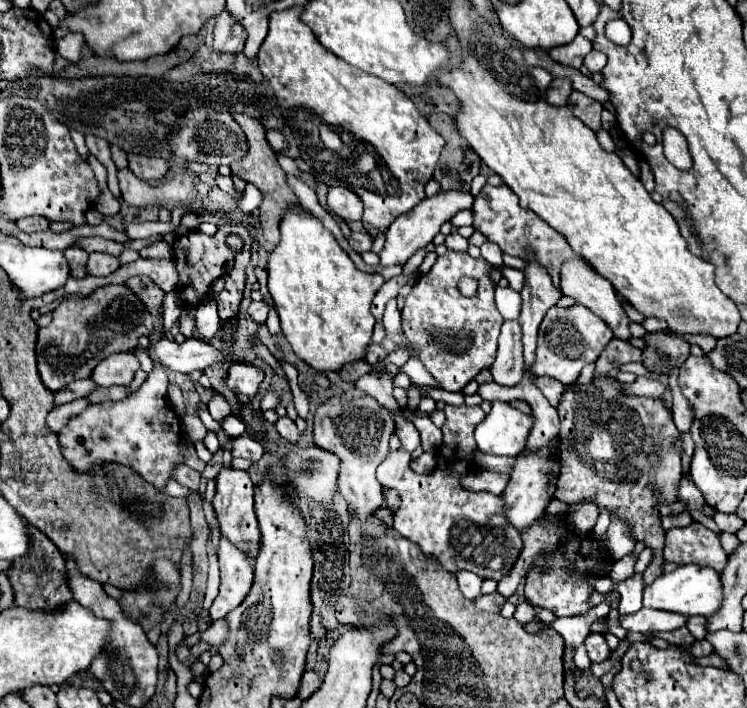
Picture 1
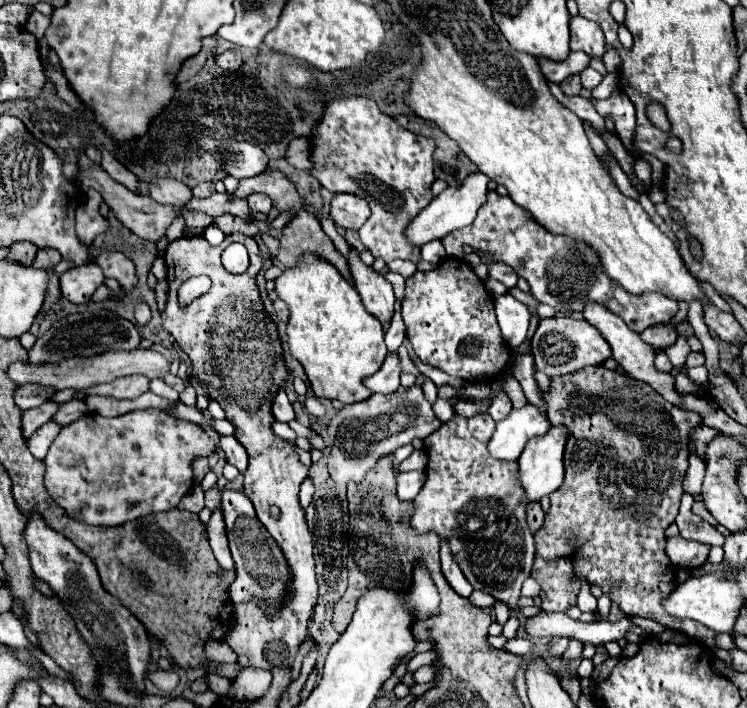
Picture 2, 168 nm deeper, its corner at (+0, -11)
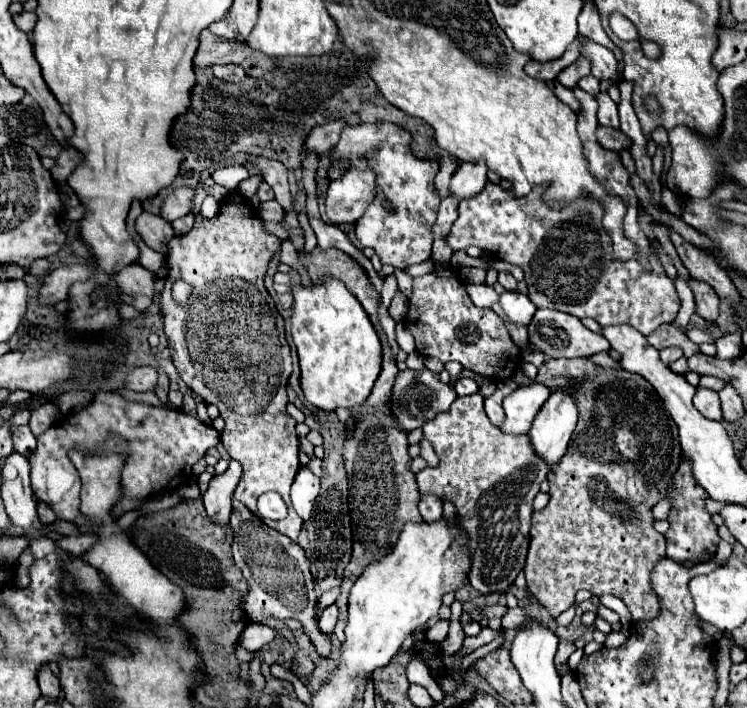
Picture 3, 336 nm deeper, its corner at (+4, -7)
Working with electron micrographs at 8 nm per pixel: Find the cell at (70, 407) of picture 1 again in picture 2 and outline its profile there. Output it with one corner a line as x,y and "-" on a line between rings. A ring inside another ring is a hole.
46,422
44,426
40,426
30,438
28,438
28,450
38,458
42,460
52,444
52,440
56,438
56,434
60,432
60,426
56,422

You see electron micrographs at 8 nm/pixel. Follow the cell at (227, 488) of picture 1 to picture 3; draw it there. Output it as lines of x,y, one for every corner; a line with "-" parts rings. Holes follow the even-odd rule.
232,502
232,518
230,528
234,530
234,544
232,554
236,568
242,570
248,592
242,600
242,610
250,618
250,622
266,622
270,618
276,620
288,620
296,618
302,622
302,628
316,644
318,652
322,656
330,654
330,638
318,630
318,624
314,620
316,616
316,594
314,594
314,582
310,574
310,564
304,556
304,550
290,542
280,532
268,528
256,514
252,514
242,502

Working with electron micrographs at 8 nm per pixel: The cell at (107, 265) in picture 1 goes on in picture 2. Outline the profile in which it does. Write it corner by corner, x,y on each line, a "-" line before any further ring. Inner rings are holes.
82,264
76,268
66,270
60,276
60,292
64,298
68,298
74,304
88,302
96,288
104,282
104,274
98,268
98,264

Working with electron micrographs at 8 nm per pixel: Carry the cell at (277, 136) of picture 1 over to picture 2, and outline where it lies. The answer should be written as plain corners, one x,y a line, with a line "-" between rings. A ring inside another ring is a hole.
294,138
286,150
286,160
300,170
310,170
310,138

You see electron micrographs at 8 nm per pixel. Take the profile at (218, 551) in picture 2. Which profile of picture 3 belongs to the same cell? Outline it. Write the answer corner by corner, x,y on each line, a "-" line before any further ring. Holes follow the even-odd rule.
230,460
230,466
224,474
214,476
208,484
208,490
202,496
206,514
210,520
214,520
216,526
228,526
230,514
232,514
232,494
240,480
242,466
236,460

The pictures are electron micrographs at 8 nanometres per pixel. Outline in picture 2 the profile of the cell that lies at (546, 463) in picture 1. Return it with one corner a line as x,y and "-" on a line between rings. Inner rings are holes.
550,426
550,430
542,436
536,436
534,440
528,440
522,456
518,458
520,464
520,484
526,490
526,496
530,502
540,500
542,496
552,494
564,480
564,446
568,440
568,428
566,426

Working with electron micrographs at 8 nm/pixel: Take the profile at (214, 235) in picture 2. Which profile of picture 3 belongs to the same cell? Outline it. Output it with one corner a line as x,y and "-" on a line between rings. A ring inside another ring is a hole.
206,196
206,200
202,202
202,208
200,208
200,216
210,220
210,218
214,218
218,214
218,210
220,210
220,204
212,196

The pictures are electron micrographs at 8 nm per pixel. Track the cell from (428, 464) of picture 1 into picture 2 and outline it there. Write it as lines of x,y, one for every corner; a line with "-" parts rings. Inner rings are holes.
412,470
412,472
400,472
398,474
398,498
400,500
414,500
418,490
422,488
426,480
424,470

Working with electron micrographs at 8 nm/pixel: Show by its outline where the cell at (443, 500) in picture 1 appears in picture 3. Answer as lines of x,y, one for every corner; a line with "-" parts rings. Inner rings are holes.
472,394
464,398
456,398
448,412
438,414
434,420
422,426
424,440
428,440
434,452
440,458
436,468
426,466
416,474
416,482
422,496
436,496
442,502
452,502
458,516
460,530
468,536
468,554
470,554
470,570
468,580
474,590
480,594
506,592
516,576
522,572
528,552
528,530
532,518
532,500
540,492
540,482
546,478
548,470
538,456
530,452
528,436
506,436
502,434
484,412
484,396

